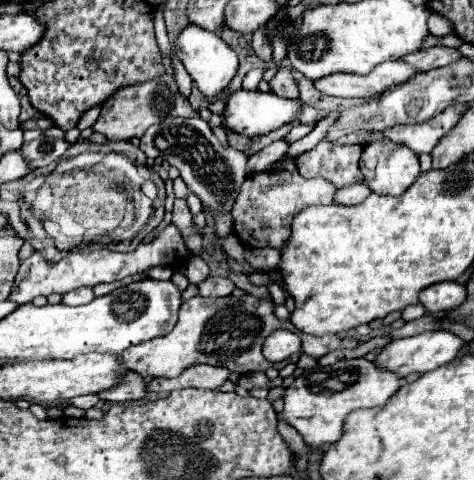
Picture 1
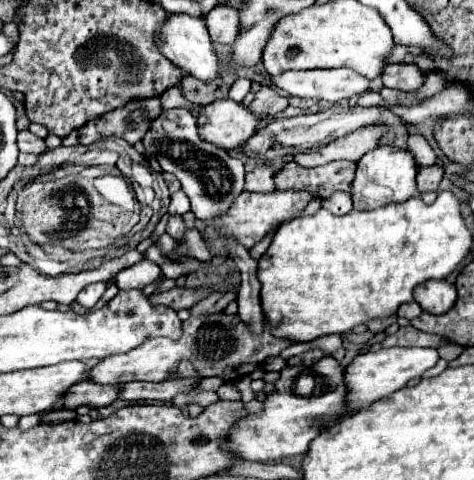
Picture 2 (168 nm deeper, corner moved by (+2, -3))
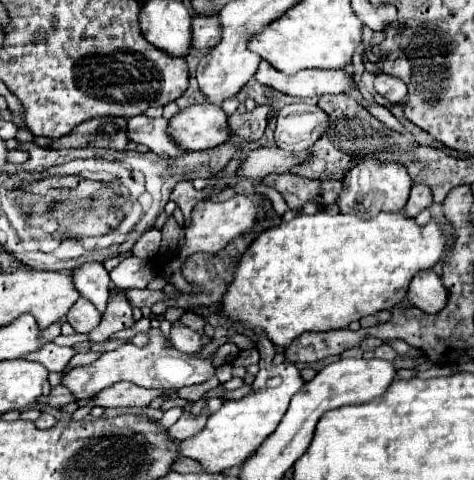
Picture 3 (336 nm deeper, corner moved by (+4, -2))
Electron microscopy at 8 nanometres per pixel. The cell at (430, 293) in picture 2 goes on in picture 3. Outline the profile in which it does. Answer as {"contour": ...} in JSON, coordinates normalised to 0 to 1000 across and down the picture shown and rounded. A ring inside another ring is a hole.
{"contour":[[[916,563],[882,567],[861,600],[861,625],[899,654],[920,654],[941,638],[945,604]]]}

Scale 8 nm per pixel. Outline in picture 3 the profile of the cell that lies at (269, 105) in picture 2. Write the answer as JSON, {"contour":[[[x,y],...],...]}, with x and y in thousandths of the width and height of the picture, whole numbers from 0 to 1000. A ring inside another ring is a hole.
{"contour":[[[544,221],[536,233],[519,233],[519,238],[498,233],[481,242],[481,267],[489,283],[511,288],[515,296],[544,296],[557,283],[565,233],[570,233],[570,221]]]}

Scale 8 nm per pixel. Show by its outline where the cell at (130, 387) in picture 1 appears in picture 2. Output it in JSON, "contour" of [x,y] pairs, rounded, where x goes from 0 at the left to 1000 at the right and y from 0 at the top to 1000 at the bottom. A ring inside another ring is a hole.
{"contour":[[[190,790],[156,802],[148,819],[135,827],[135,844],[143,852],[160,852],[165,844],[186,844],[186,848],[224,848],[241,840],[253,827],[253,810],[245,802],[207,802]]]}

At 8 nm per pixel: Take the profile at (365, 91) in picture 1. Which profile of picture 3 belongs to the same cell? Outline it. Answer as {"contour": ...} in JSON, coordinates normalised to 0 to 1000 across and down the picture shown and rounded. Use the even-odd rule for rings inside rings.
{"contour":[[[561,125],[549,129],[536,163],[565,183],[624,204],[722,196],[743,175],[743,163],[726,146],[633,146],[616,158],[603,158],[574,142]]]}

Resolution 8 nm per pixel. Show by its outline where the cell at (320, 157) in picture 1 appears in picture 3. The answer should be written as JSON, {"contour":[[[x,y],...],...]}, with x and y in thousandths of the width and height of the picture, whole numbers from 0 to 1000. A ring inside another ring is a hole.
{"contour":[[[570,363],[553,375],[557,388],[582,392],[612,438],[633,438],[646,421],[667,425],[671,433],[688,433],[709,421],[722,400],[717,375],[650,375],[620,363]]]}

